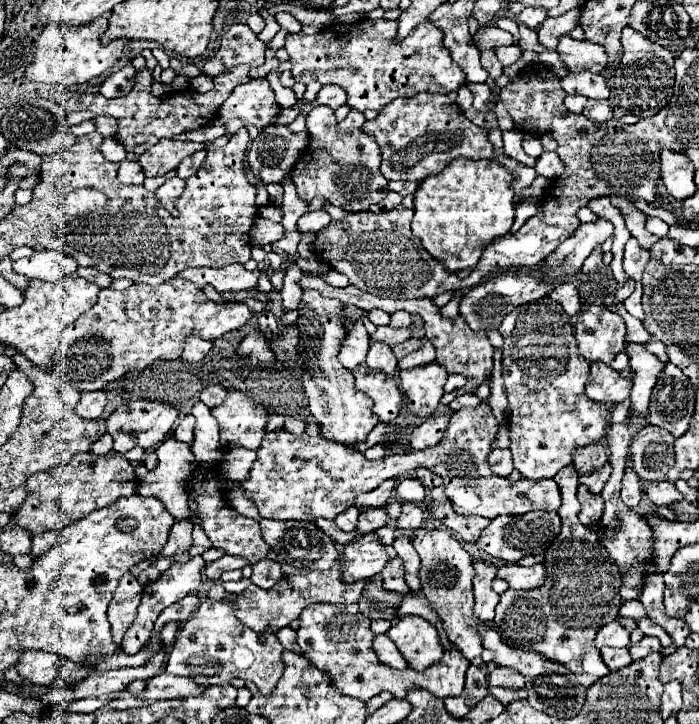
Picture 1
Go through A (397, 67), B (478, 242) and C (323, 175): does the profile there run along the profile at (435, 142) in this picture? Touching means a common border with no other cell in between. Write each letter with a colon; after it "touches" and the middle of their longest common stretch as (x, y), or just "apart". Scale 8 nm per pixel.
A: touches (412, 96)
B: touches (452, 162)
C: touches (380, 153)

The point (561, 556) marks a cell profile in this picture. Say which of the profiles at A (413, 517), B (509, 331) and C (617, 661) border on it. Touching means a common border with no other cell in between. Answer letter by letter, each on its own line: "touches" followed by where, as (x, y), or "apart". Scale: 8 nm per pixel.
A: apart
B: touches (561, 469)
C: touches (603, 660)

